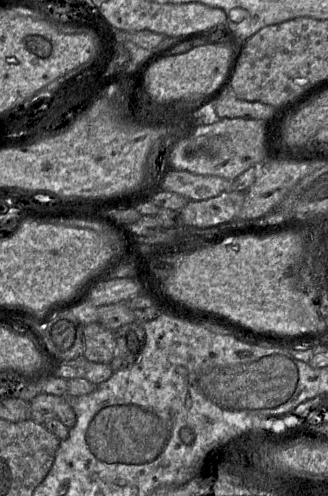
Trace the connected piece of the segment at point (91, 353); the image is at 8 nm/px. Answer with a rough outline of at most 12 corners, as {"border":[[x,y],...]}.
{"border":[[98,322],[84,327],[83,356],[109,364],[114,331]]}

